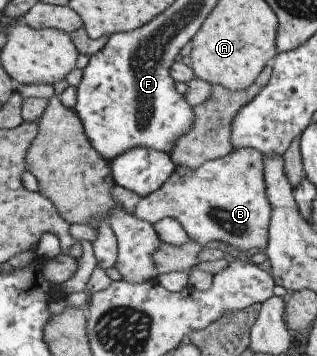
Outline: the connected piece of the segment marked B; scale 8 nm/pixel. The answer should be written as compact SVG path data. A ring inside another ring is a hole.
M251 147L231 149L224 157L208 160L195 168L180 166L156 191L140 198L134 206L133 216L156 223L162 218L175 218L186 232L190 242L199 246L208 241L220 241L228 251L245 251L248 254L263 252L268 247L269 209L263 185L261 153Z

